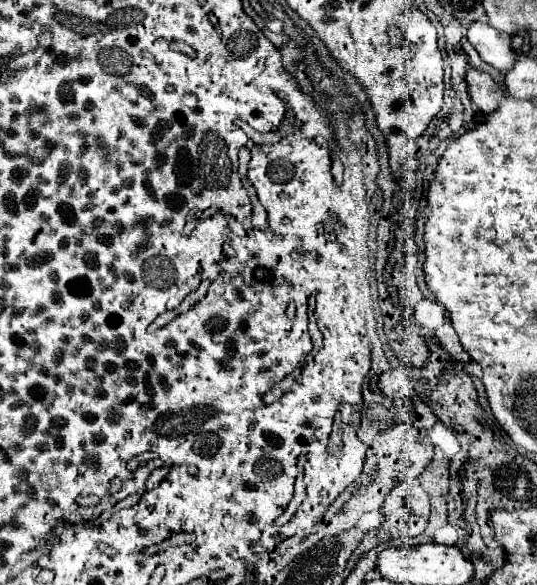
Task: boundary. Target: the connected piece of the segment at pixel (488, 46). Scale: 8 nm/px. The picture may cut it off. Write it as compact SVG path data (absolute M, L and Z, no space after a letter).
M484 21L470 23L468 41L474 45L484 63L498 69L500 73L512 69L518 53L512 49L512 35L492 29Z

